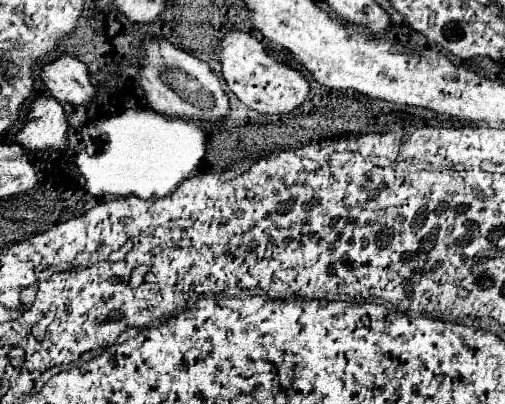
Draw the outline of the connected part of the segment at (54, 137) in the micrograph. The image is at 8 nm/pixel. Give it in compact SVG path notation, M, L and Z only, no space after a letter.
M38 97L28 111L24 127L16 133L16 139L30 151L66 151L68 121L62 105L52 97Z

